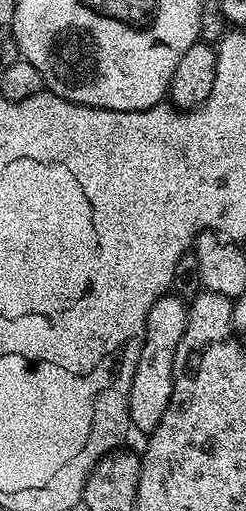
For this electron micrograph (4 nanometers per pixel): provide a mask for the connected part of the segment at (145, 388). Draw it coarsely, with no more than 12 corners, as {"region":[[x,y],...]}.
{"region":[[153,301],[129,389],[136,432],[155,431],[169,409],[188,304]]}

